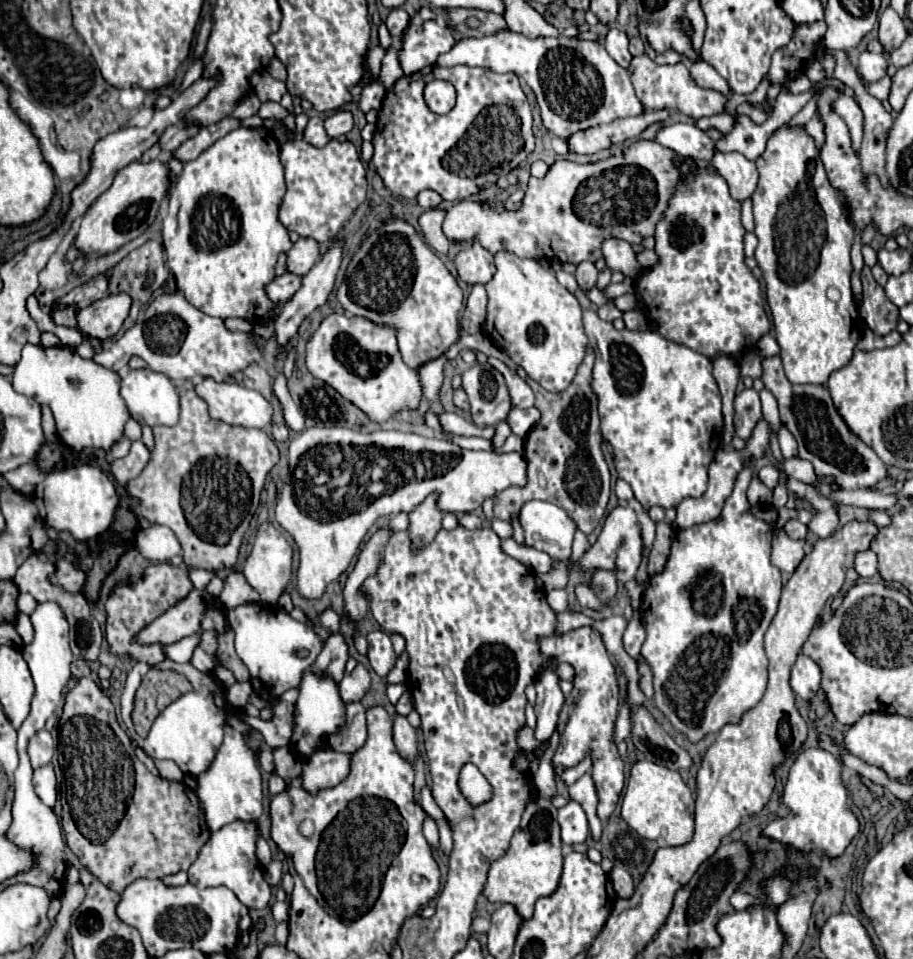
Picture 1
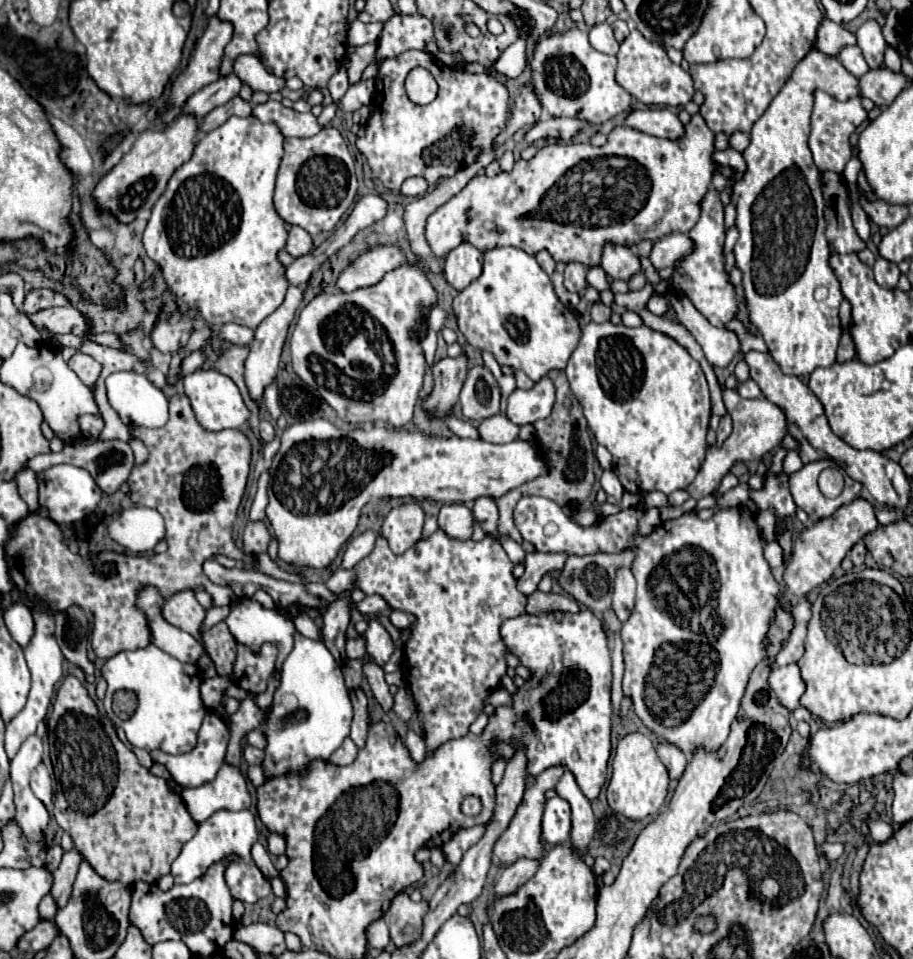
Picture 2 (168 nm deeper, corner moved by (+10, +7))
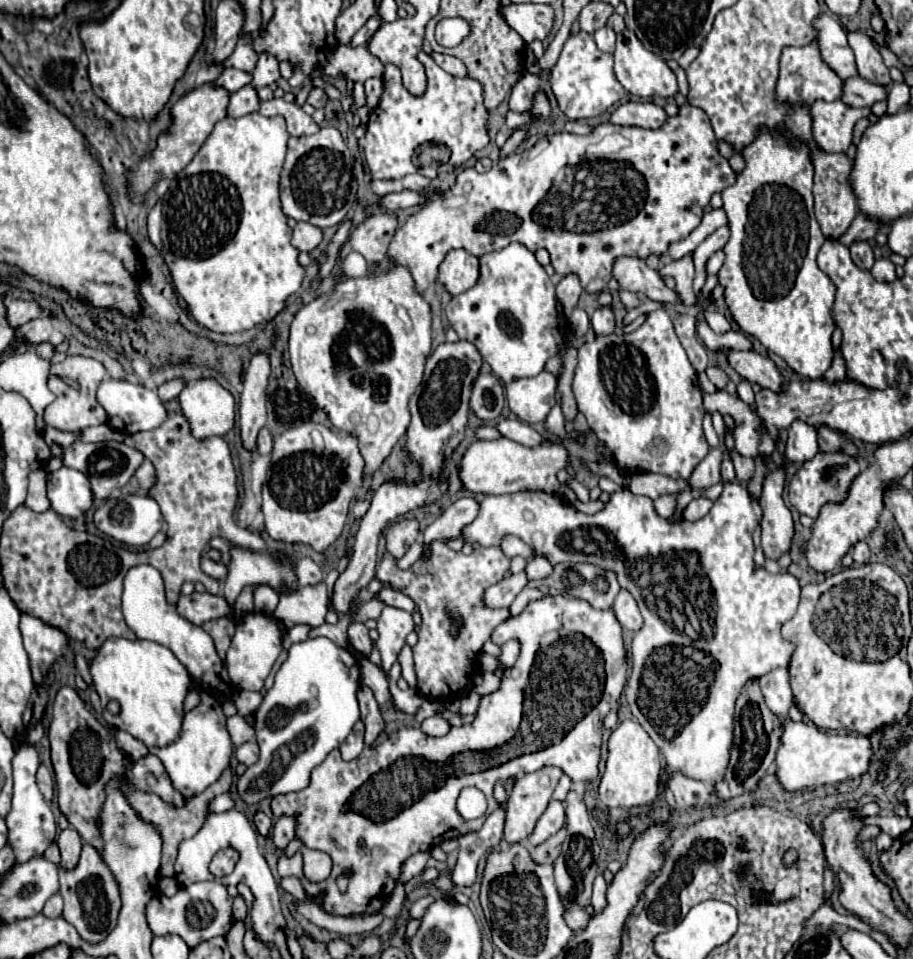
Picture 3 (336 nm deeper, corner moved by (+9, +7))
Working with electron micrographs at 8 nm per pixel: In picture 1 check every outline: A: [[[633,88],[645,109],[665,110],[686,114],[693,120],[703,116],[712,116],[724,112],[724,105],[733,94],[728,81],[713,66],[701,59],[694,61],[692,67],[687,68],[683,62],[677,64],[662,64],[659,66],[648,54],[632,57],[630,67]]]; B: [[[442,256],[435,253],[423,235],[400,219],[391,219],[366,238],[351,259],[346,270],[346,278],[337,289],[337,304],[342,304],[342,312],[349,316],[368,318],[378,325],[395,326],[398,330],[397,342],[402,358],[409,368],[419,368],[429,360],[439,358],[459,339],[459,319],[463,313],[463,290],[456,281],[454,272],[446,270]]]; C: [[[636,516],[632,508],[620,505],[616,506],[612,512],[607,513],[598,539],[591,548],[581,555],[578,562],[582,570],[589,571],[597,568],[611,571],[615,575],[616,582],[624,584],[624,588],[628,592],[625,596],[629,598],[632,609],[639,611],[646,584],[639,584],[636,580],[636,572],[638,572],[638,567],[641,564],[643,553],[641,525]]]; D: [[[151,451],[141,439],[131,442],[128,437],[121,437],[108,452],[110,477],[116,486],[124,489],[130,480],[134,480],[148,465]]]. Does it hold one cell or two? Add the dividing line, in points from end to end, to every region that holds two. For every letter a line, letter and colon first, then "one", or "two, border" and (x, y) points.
A: two, border (689, 69), (690, 76), (698, 85), (709, 89), (716, 89), (728, 97)
B: one
C: one
D: two, border (131, 442), (129, 449), (123, 456), (110, 460)

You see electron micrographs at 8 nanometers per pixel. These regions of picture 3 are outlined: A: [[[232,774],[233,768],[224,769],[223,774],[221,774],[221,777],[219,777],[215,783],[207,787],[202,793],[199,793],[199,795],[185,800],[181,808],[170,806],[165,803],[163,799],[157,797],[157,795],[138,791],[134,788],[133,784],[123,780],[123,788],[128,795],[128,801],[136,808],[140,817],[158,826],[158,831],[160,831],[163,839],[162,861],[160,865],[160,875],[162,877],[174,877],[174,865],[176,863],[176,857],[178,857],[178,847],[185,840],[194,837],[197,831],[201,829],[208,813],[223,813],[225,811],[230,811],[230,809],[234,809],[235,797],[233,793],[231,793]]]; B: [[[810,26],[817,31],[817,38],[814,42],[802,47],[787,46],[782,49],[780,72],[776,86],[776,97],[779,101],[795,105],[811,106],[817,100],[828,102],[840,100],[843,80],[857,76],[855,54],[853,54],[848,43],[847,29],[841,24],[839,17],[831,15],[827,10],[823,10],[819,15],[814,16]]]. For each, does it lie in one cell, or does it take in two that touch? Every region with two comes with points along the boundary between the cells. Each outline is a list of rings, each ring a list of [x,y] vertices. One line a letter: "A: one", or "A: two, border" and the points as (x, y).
A: two, border (230, 792), (227, 791), (217, 795), (207, 806), (210, 811)
B: two, border (815, 41), (821, 60), (842, 80)

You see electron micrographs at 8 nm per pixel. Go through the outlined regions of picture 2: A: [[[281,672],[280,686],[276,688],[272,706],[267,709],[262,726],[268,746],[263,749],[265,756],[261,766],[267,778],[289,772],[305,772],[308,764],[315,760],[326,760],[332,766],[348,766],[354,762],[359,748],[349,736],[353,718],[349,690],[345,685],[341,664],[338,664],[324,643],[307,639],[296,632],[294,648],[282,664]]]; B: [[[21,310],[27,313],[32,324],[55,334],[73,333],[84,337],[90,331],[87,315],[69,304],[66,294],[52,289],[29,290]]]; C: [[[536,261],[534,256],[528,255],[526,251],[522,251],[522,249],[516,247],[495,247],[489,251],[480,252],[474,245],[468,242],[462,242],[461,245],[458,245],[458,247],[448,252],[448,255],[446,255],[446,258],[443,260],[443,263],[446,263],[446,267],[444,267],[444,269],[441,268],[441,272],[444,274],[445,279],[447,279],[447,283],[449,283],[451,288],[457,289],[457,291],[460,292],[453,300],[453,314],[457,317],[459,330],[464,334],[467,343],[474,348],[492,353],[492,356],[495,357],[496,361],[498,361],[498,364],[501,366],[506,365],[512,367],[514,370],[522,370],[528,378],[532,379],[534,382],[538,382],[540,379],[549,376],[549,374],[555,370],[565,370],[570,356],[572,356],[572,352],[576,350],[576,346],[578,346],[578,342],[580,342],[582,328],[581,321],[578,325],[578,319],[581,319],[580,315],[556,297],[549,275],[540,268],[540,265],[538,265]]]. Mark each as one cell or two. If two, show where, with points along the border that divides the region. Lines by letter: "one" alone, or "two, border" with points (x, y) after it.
A: two, border (348, 735), (336, 748), (325, 759)
B: two, border (68, 304), (51, 306), (33, 312), (29, 316)
C: two, border (483, 252), (481, 272), (459, 291)

